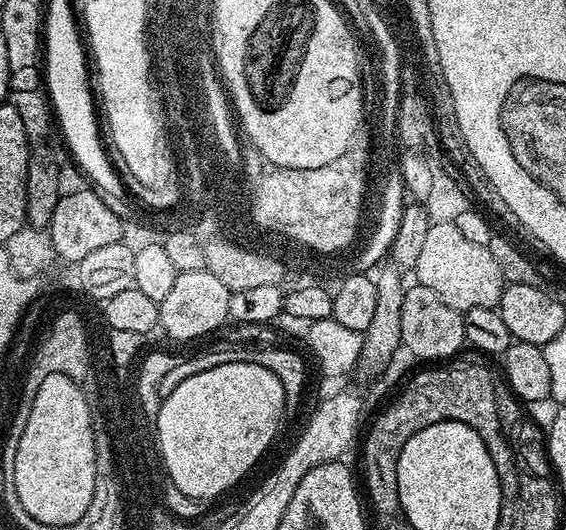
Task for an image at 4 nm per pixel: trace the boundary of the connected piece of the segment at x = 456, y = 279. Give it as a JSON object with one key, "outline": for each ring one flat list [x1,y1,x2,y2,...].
{"outline":[[450,219,435,220,431,224,412,273,418,276,415,277,417,284,428,287,428,291,436,291,436,295,440,295,448,307,461,314,472,307,495,308,502,298,504,282,500,263,496,263,489,245,472,243]]}

